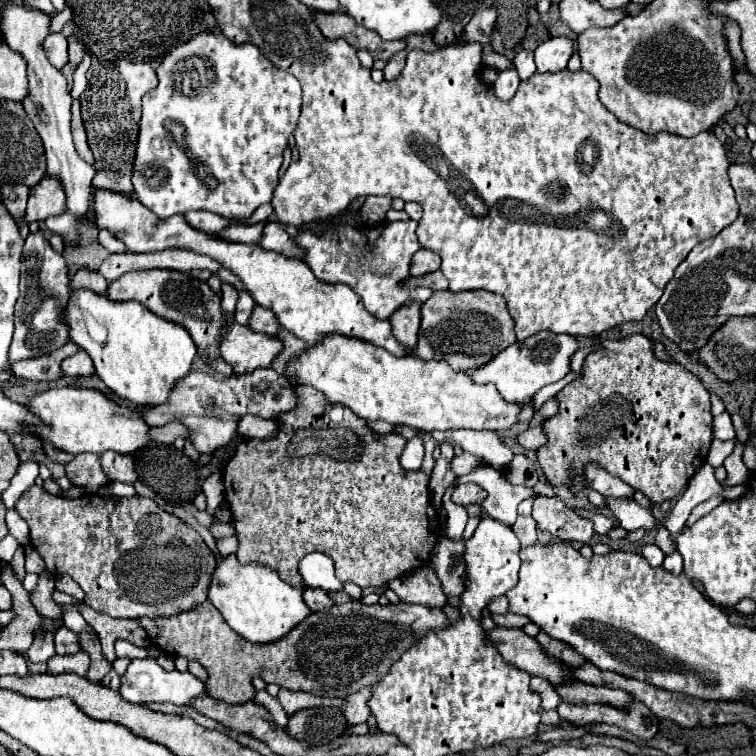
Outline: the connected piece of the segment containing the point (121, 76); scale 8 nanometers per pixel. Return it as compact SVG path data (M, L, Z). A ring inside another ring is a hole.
M93 59L89 71L87 71L87 89L83 91L83 95L79 97L81 101L81 113L83 113L83 123L85 123L85 131L87 131L87 143L89 143L89 149L95 157L95 163L93 167L97 169L95 171L95 177L91 181L91 187L97 191L97 189L109 189L109 191L117 191L117 193L125 193L129 197L135 197L135 191L133 191L133 183L131 183L131 173L133 173L133 161L135 161L135 147L137 147L137 135L139 135L139 119L141 119L141 97L151 91L153 87L157 87L157 73L155 73L155 67L149 65L147 61L123 61L123 59Z

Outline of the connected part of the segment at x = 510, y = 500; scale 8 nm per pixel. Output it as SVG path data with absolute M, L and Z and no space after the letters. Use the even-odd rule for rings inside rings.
M479 467L469 475L463 475L454 480L454 485L458 486L465 483L477 483L487 491L487 499L483 501L483 511L505 523L513 525L517 519L517 505L527 499L529 495L541 494L547 497L554 497L555 494L550 485L539 481L533 488L523 487L523 485L511 485L507 477L493 469L493 467Z

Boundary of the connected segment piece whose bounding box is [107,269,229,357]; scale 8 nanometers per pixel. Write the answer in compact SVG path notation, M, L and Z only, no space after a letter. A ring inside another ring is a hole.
M151 269L151 271L127 273L109 285L107 297L115 299L115 301L123 301L123 299L141 301L143 305L147 305L147 309L161 315L163 319L183 325L191 333L191 337L199 349L199 357L217 355L219 345L229 327L229 323L225 323L225 319L223 319L221 297L215 295L215 291L207 285L207 281L201 281L195 277L193 277L193 289L191 289L191 275L187 275L183 271Z

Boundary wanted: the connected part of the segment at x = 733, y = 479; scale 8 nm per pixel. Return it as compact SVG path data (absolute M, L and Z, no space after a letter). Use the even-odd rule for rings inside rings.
M735 439L735 449L731 451L731 455L723 463L725 469L727 469L727 477L721 483L723 487L735 487L735 485L741 485L741 483L747 481L749 471L741 461L741 453L743 453L743 443L739 439Z

